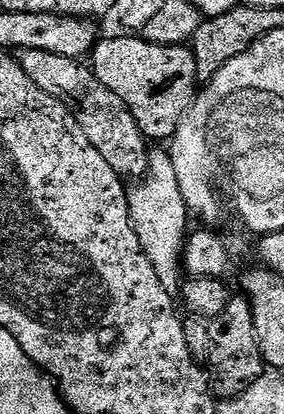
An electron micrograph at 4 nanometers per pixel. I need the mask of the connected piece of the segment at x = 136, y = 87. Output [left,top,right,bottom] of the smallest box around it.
[91,33,199,141]

